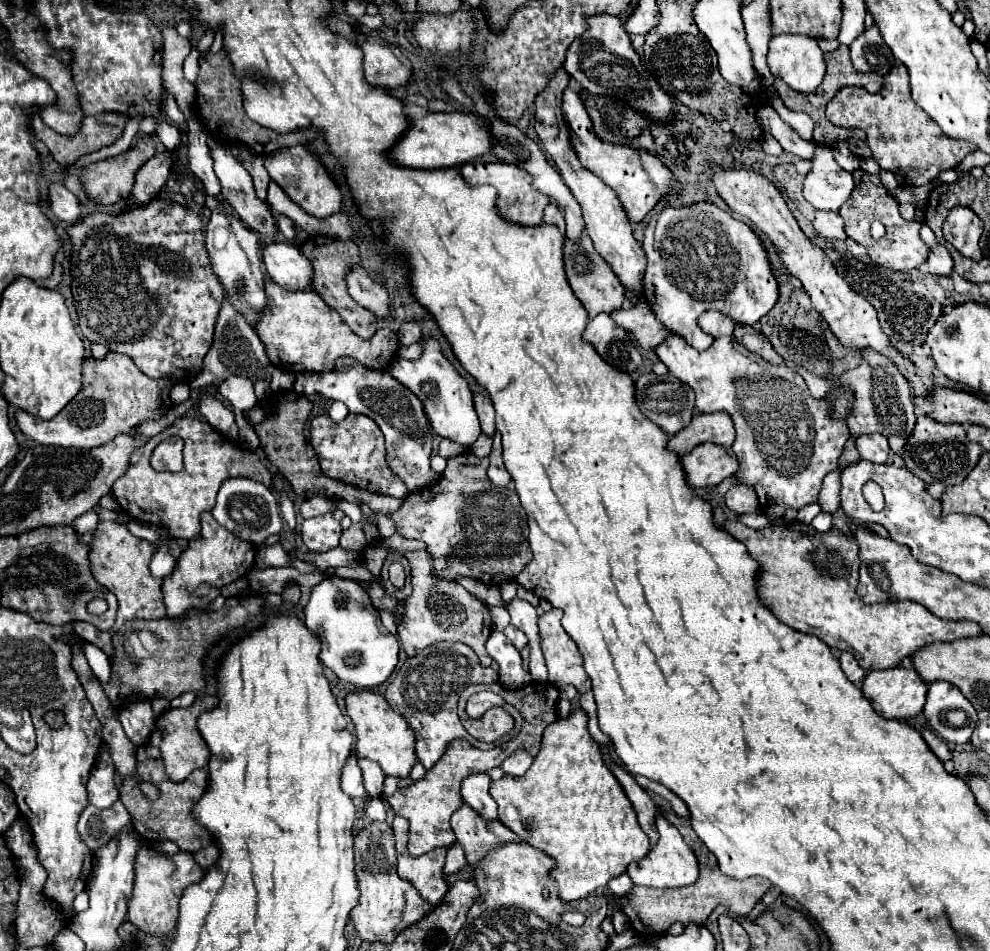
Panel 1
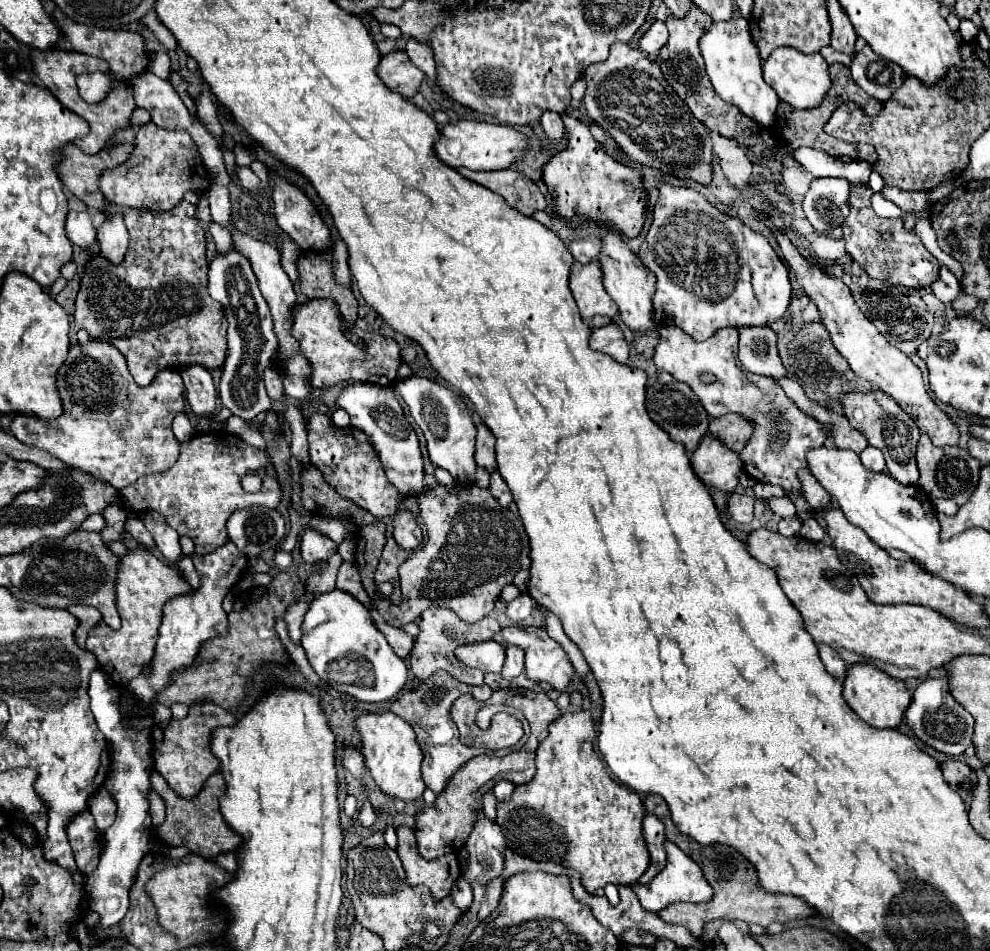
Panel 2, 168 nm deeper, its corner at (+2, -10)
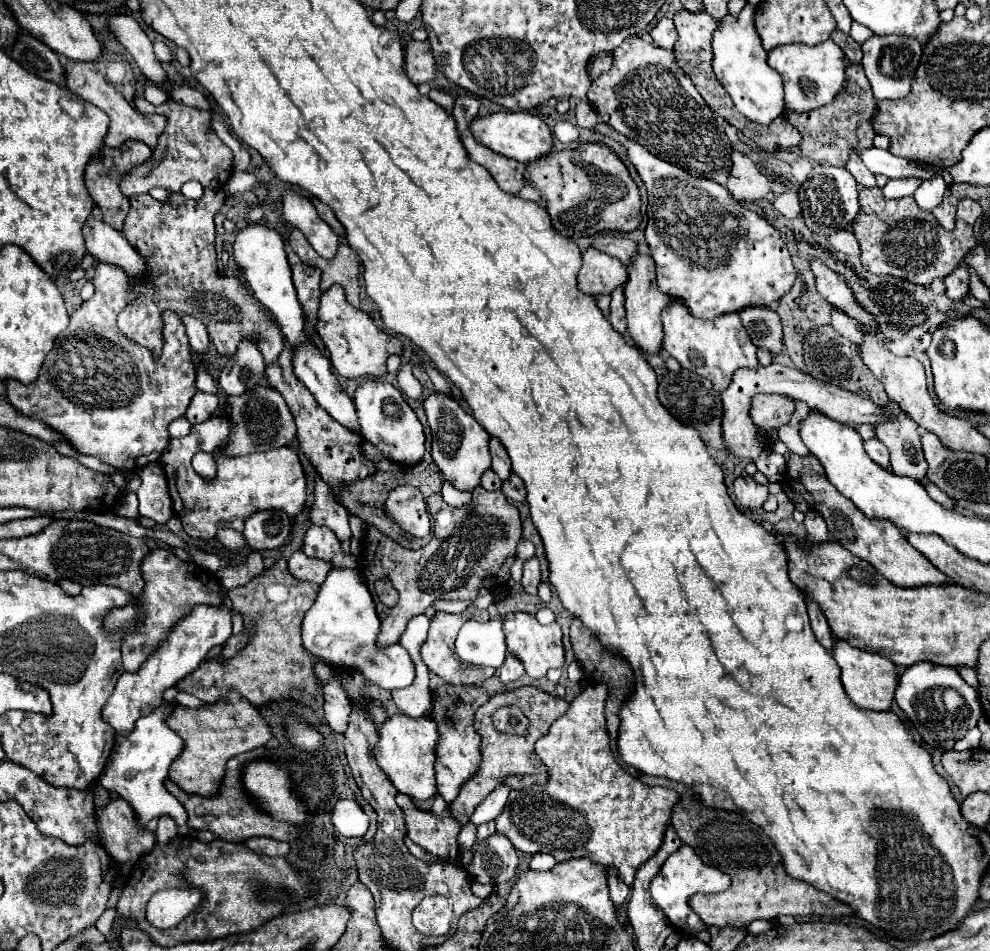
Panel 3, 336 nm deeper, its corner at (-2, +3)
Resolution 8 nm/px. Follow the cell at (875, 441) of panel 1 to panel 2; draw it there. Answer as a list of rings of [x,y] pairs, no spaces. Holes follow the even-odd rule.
[[[869,446],[862,453],[860,453],[860,459],[862,459],[862,465],[868,469],[868,471],[876,471],[876,473],[882,473],[886,463],[884,463],[884,455],[880,453],[878,448]]]

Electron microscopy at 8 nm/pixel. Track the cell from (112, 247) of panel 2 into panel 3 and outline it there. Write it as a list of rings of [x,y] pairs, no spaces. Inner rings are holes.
[[[98,260],[92,278],[96,292],[70,316],[70,326],[54,342],[38,380],[30,386],[6,380],[6,392],[10,404],[22,412],[22,416],[42,420],[46,426],[60,432],[60,436],[80,454],[96,456],[104,464],[122,472],[138,472],[146,464],[160,460],[160,454],[170,444],[168,424],[178,416],[184,416],[192,396],[196,394],[196,368],[190,360],[184,324],[174,316],[174,312],[164,312],[164,348],[160,360],[154,360],[152,352],[134,344],[116,330],[118,312],[134,298],[126,282],[126,274],[120,266]]]

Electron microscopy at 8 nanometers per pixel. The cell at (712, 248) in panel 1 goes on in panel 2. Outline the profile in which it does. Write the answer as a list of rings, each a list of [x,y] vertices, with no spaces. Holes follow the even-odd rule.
[[[662,183],[658,185],[658,191],[660,197],[654,207],[654,219],[638,253],[642,263],[654,271],[658,281],[654,293],[654,321],[658,325],[676,325],[694,341],[706,341],[722,327],[758,327],[780,319],[790,305],[792,285],[786,265],[776,255],[768,239],[752,231],[738,217],[724,215],[694,189]]]

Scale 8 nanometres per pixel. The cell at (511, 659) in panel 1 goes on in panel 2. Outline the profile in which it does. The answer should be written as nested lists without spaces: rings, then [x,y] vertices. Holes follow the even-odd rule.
[[[496,641],[482,643],[466,643],[456,649],[456,659],[472,669],[480,669],[484,673],[500,673],[504,665],[504,647]]]

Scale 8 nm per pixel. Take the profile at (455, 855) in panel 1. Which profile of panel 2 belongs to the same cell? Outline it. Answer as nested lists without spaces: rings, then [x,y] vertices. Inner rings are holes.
[[[460,877],[460,879],[454,883],[454,887],[452,887],[452,891],[450,891],[450,897],[452,897],[452,901],[456,903],[458,909],[466,911],[466,909],[470,907],[470,901],[472,901],[472,887],[464,881],[464,877]]]

